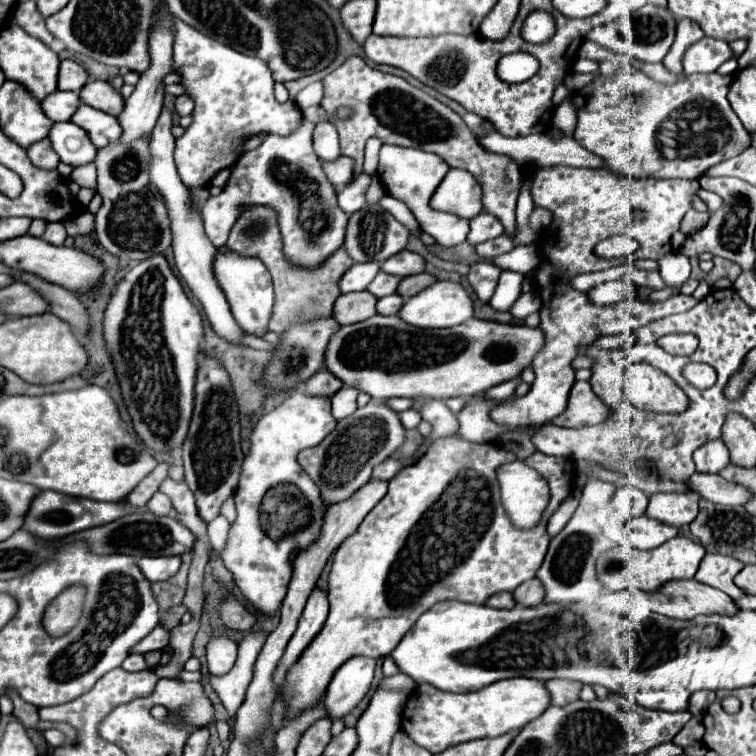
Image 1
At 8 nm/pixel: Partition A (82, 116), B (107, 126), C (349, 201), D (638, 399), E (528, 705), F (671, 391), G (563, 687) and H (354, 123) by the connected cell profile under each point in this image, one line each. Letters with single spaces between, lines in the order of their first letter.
A B
C
D F
E
G
H

